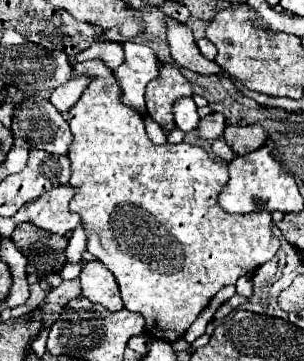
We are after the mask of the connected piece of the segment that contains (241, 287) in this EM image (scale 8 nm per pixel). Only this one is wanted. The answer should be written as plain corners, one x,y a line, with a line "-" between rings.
246,275
246,277
238,279
238,283
236,283
236,293
238,293
238,295
242,295
242,297
250,297
250,295
254,293
252,277
250,277
250,275

